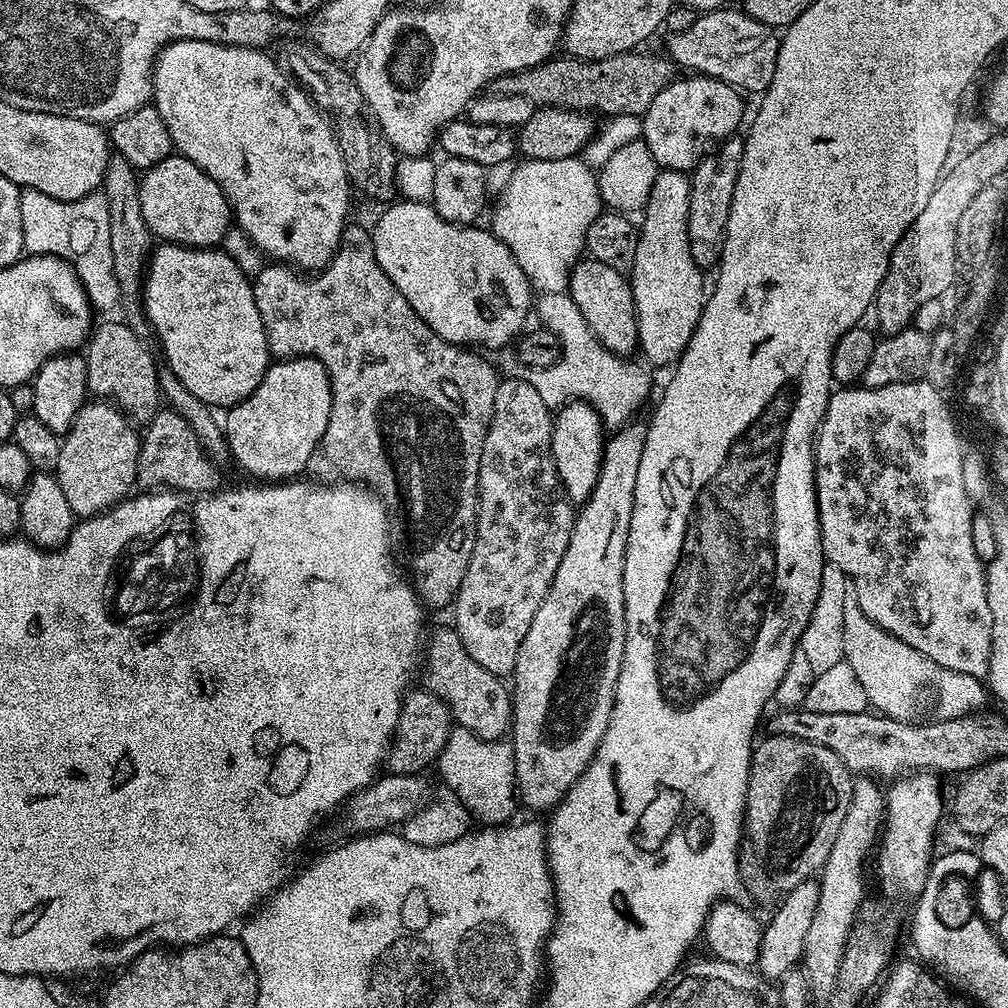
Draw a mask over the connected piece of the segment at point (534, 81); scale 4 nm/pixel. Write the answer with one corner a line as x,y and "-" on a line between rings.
633,50
623,52
610,58
601,60
577,60
575,58
553,58
545,60
537,68
527,68
521,72
512,72
508,76
500,76
493,80
490,88
493,93
501,96
521,96
526,98
534,106
542,108
569,108
575,112
587,112
597,114
601,112
604,118
611,118
618,115
634,115
643,117
650,102
666,90
666,86
677,79
678,68
672,60
663,56
647,56
644,50

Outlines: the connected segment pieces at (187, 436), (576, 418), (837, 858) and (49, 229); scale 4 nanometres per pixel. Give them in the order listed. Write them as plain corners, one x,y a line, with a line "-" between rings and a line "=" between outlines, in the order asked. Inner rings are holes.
171,410
157,412
142,432
136,478
148,490
175,490
177,493
212,494
221,487
217,461
205,452
190,422
=
571,402
555,413
552,421
552,457
556,472
560,475
560,483
564,485
564,493
573,505
583,505
598,482
605,439
606,425
591,404
=
870,776
853,779
851,802
842,827
831,847
830,857
821,868
818,878
818,907
806,934
803,948
802,971
807,978
809,995
813,1001
827,1003
835,991
838,970
844,956
845,946
855,927
856,916
864,896
862,864
872,847
875,847
878,831
883,821
885,795
881,785
=
33,188
20,193
24,251
33,256
61,256
71,262
93,309
108,312
120,304
118,278
114,278
114,254
110,254
110,210
103,195
62,202

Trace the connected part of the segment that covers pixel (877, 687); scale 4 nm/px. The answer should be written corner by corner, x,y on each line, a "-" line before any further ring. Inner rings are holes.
851,586
846,590
842,613
842,642
844,661
850,670
854,670
858,682
862,682
869,705
881,716
915,721
924,704
924,692
929,692
936,699
935,715
941,720
953,720
985,707
986,688
981,681
975,680
970,674
958,674
930,662
930,658
918,654
914,646
906,646
906,642
894,638
894,634
870,622
870,618
862,614
862,606
858,606
858,594

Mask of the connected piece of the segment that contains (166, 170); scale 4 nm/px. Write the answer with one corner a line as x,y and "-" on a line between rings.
179,154
167,156
152,168
147,169
139,177
140,201
142,202
142,218
146,218
146,226
152,231
157,241
170,244
183,244
186,248
215,248
224,239
229,228
233,227
232,207
228,205
224,191
194,162

